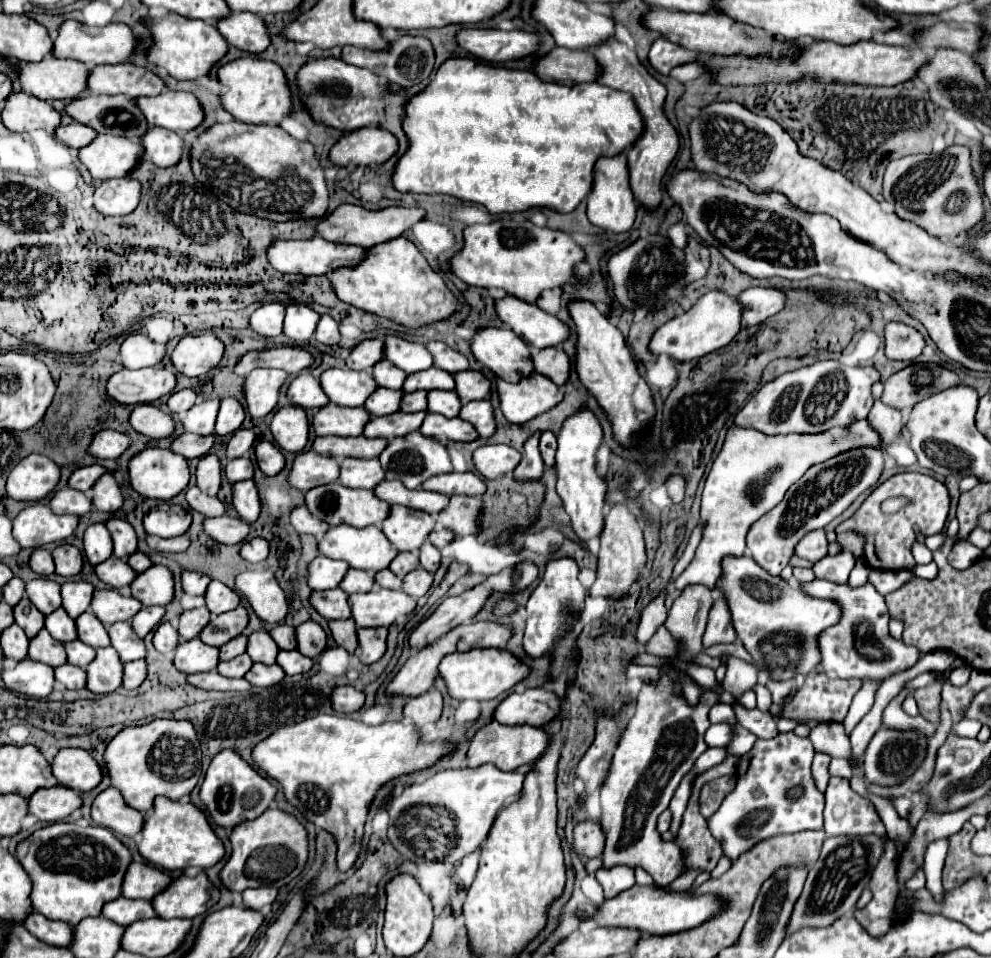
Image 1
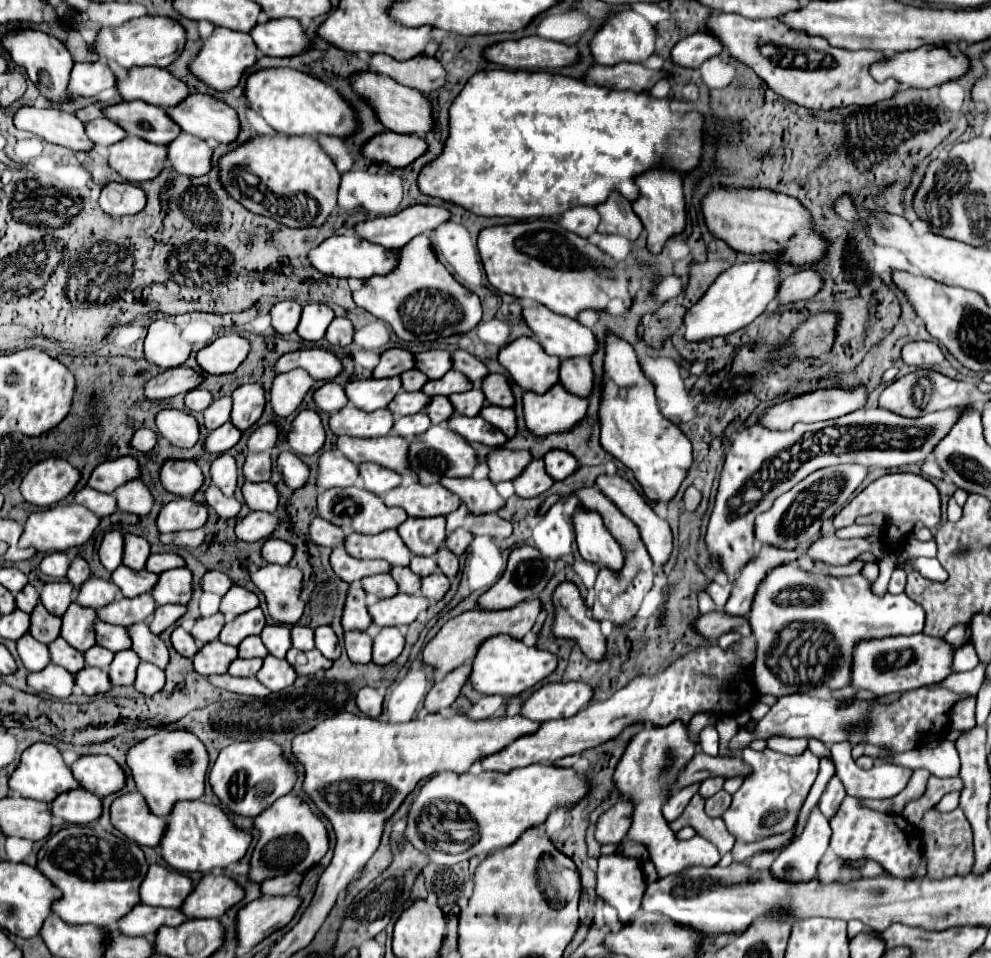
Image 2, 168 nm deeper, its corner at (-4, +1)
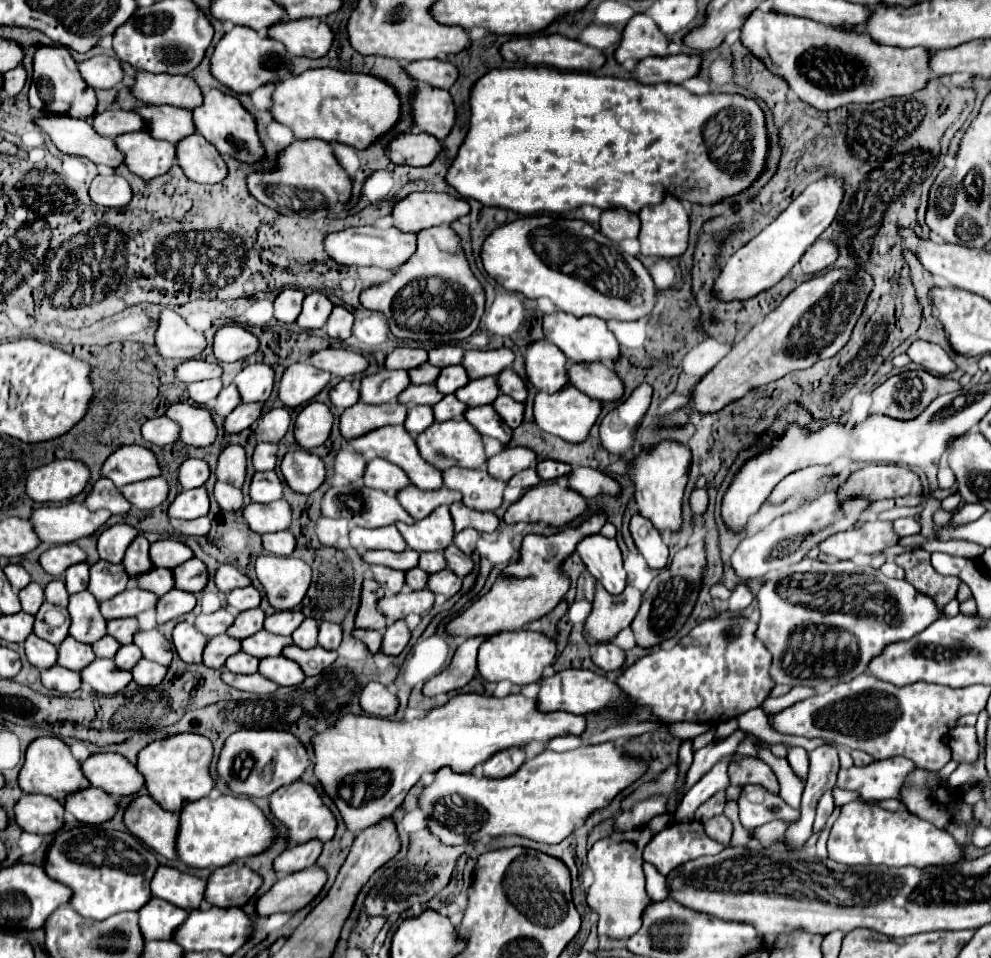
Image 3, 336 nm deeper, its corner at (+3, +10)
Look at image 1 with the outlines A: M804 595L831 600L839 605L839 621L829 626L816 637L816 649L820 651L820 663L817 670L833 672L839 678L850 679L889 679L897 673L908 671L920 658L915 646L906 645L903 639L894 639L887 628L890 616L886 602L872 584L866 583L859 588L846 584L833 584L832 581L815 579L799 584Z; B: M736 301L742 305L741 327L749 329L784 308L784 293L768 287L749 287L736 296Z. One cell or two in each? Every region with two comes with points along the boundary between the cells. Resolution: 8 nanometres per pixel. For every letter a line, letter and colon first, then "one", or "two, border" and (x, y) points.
A: one
B: one

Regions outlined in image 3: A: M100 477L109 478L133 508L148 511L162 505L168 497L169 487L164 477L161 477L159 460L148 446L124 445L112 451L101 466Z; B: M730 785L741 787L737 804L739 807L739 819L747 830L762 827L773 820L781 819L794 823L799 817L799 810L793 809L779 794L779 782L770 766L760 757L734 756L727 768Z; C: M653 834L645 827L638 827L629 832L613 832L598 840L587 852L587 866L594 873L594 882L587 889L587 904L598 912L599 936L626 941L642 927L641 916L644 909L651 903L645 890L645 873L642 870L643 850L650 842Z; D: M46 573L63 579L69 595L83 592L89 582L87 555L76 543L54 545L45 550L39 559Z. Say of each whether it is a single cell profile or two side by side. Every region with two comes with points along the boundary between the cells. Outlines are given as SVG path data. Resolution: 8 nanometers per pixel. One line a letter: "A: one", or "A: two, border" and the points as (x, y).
A: two, border (160, 475), (139, 479), (119, 488)
B: two, border (740, 786), (742, 784), (760, 784), (773, 792), (777, 792)
C: one
D: two, border (86, 561), (77, 561), (72, 564), (63, 573), (62, 577)

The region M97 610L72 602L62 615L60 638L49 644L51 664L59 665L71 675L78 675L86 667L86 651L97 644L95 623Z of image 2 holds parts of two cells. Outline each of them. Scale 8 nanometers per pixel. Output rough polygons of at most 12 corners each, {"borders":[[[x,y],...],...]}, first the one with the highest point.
{"borders":[[[74,601],[60,638],[85,654],[97,644],[97,610]],[[63,638],[49,644],[51,664],[71,675],[86,667],[85,656]]]}

